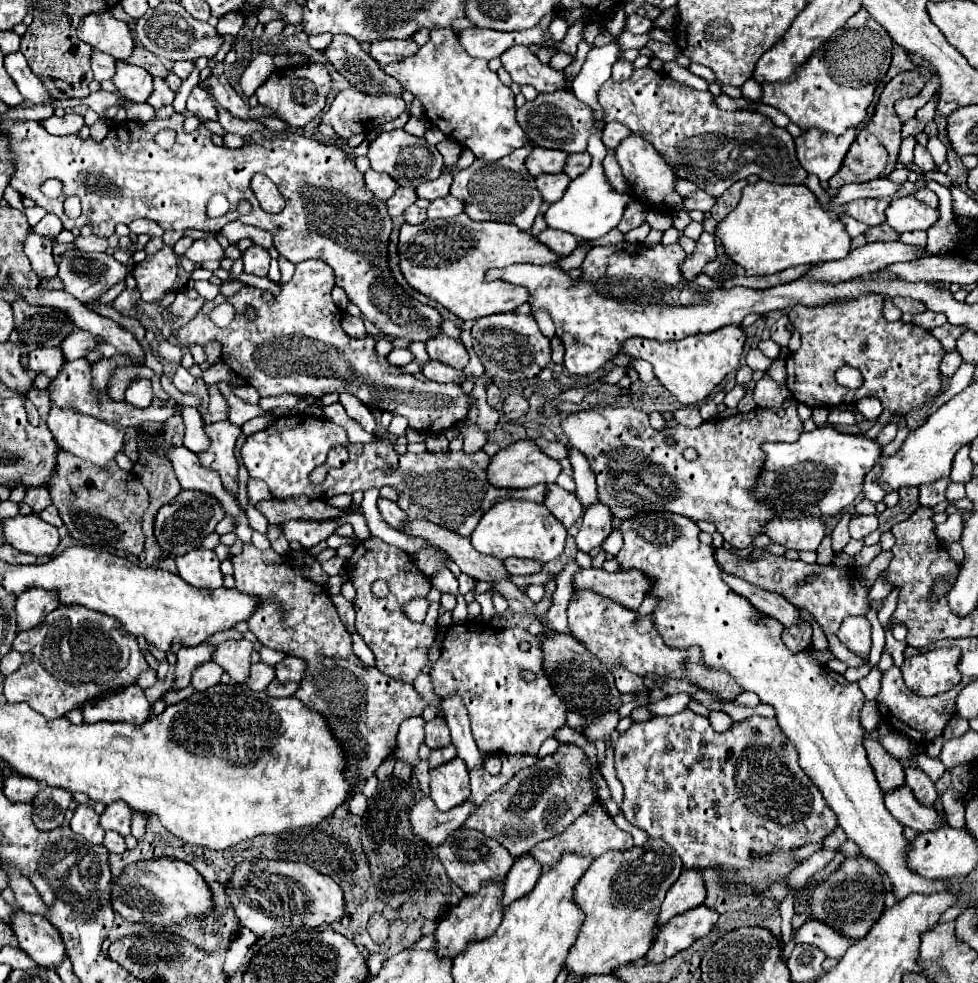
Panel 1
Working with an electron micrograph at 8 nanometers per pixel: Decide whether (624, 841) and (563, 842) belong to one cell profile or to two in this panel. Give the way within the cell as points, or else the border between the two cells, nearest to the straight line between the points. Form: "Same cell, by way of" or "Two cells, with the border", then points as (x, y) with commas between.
Same cell, by way of (594, 843)

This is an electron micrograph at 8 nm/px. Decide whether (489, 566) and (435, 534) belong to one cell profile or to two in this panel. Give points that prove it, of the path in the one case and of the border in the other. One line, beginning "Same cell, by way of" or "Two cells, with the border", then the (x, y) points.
Same cell, by way of (461, 556)

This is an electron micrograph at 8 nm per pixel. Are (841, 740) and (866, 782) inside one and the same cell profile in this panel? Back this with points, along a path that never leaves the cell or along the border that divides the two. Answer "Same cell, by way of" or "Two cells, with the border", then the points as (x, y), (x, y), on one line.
Same cell, by way of (841, 768)

